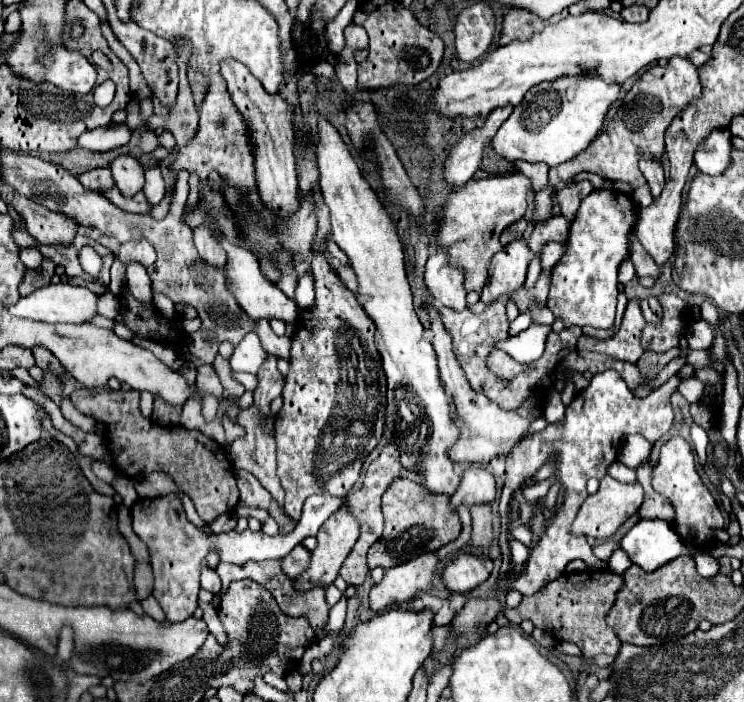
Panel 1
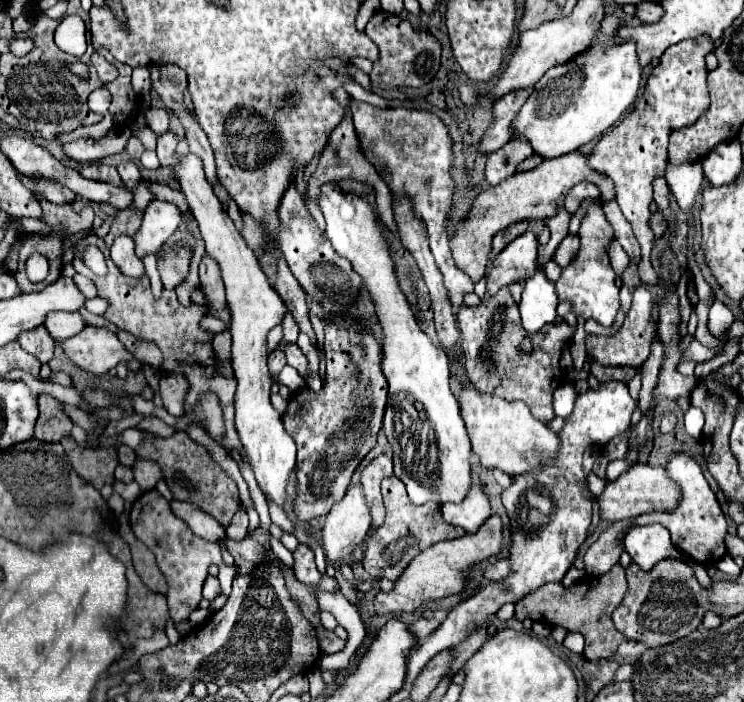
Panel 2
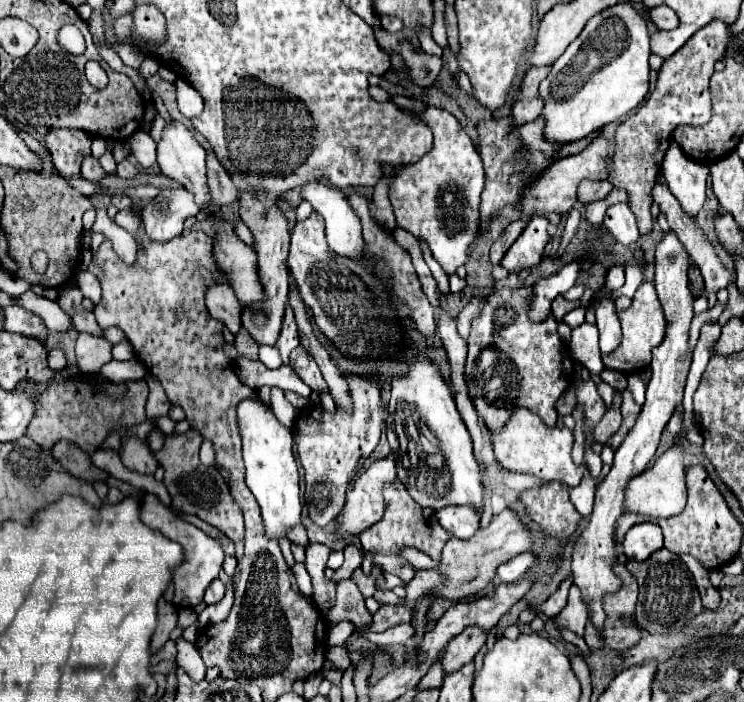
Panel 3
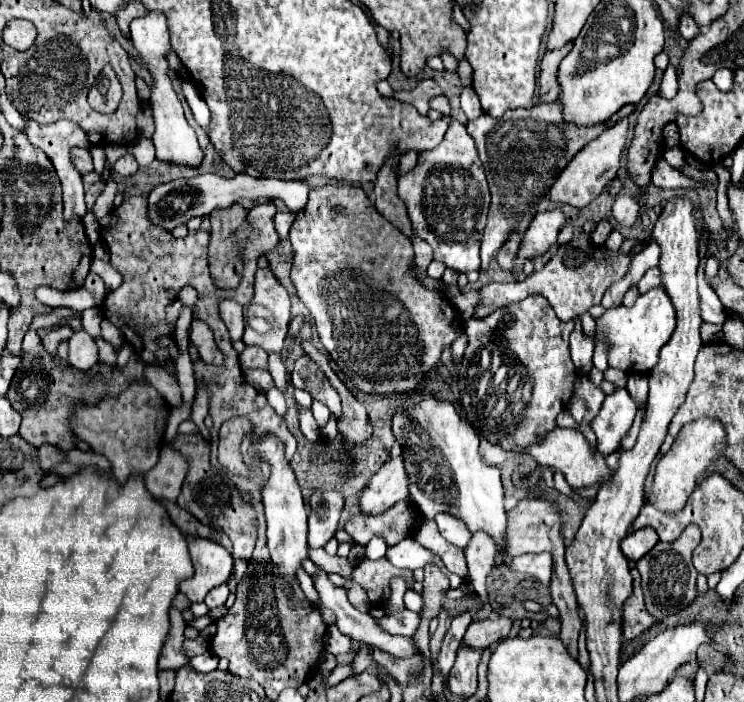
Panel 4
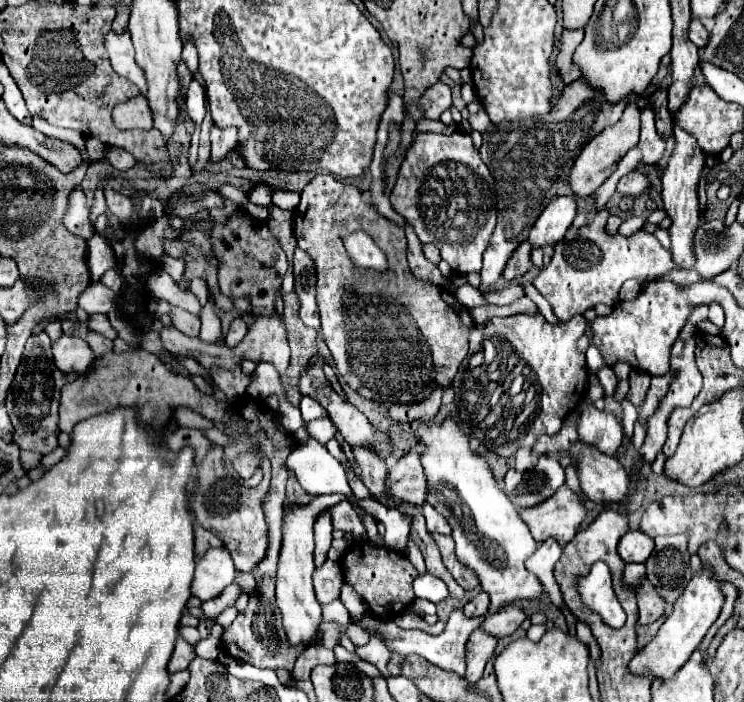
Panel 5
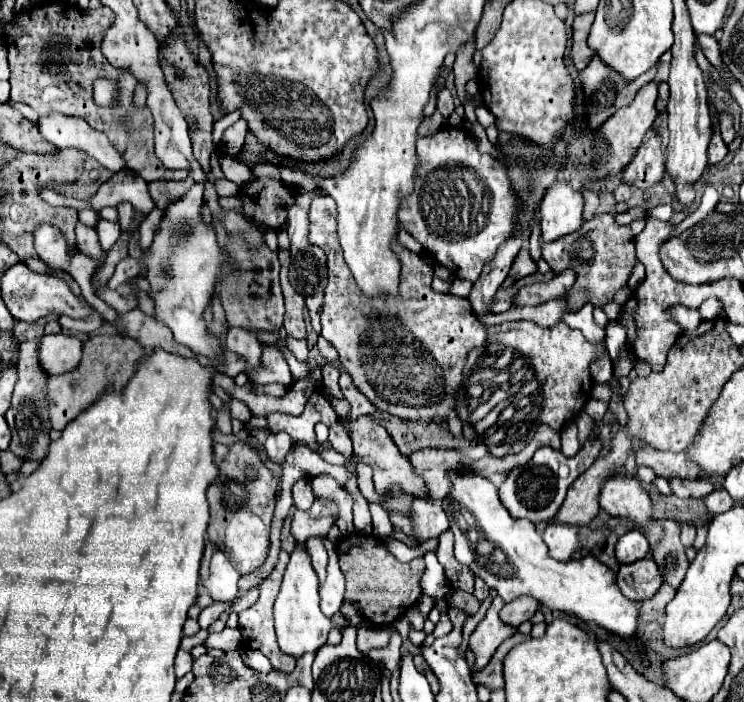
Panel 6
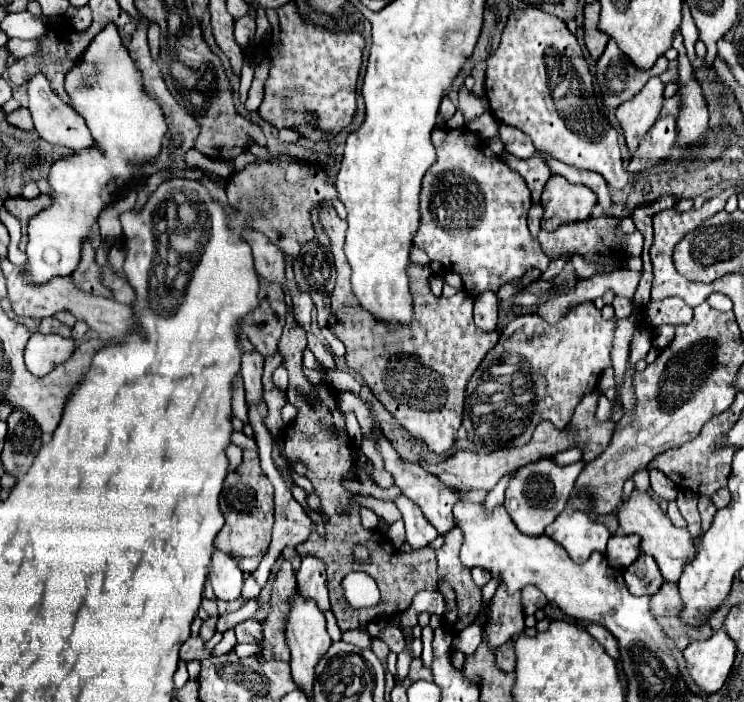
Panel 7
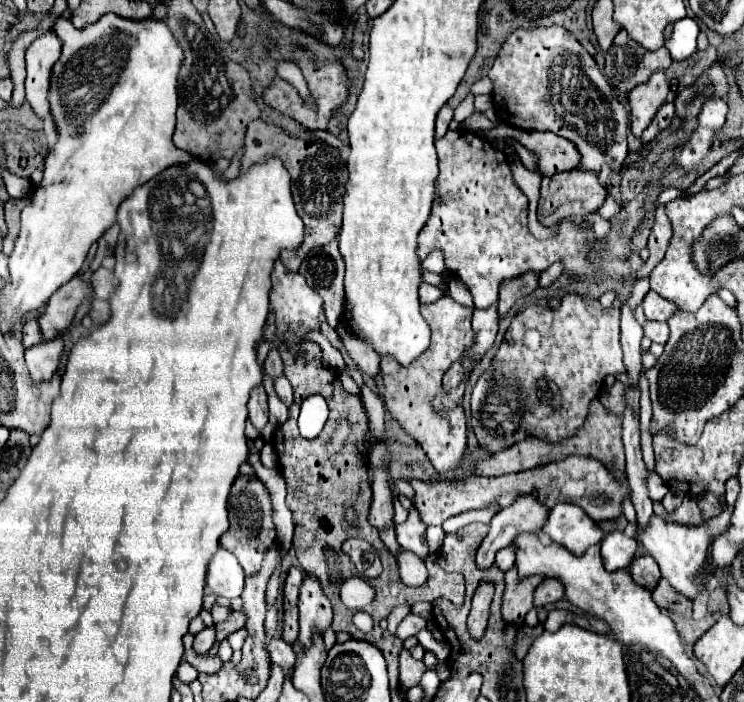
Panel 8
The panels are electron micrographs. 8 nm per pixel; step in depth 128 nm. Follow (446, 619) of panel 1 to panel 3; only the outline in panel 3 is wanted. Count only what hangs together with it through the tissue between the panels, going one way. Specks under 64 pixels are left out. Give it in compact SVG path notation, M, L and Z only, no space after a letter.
M404 624L404 626L396 626L392 630L386 630L384 634L368 634L368 640L372 640L378 646L388 646L388 644L406 644L410 640L410 636L414 634L412 624Z

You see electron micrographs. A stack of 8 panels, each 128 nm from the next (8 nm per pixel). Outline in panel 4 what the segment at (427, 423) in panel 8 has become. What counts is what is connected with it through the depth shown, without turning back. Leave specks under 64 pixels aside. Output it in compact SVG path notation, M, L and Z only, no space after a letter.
M316 186L310 192L308 204L304 210L300 210L296 214L296 220L290 228L290 242L294 248L294 260L292 260L292 282L298 290L300 300L306 304L306 308L310 310L310 314L314 316L316 322L316 330L320 334L320 342L326 348L326 352L330 354L330 358L338 364L338 368L352 380L352 384L370 396L392 396L392 394L406 394L406 392L414 392L416 386L420 386L420 382L442 364L442 352L462 334L462 322L458 318L458 312L454 308L454 304L442 296L438 290L430 290L426 286L422 286L412 274L410 274L410 264L414 260L414 250L412 250L412 240L408 236L404 236L392 222L384 220L384 216L380 216L380 212L374 208L374 204L368 200L368 196L364 194L362 188L356 186Z

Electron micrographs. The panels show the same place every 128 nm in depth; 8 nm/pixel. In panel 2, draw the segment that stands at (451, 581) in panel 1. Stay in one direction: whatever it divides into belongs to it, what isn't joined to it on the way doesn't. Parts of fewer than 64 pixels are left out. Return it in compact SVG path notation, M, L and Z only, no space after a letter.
M496 560L494 564L490 564L488 568L486 568L486 578L488 580L496 580L496 582L500 582L500 580L504 580L506 576L510 576L512 574L512 568L510 568L510 564L508 564L508 560Z

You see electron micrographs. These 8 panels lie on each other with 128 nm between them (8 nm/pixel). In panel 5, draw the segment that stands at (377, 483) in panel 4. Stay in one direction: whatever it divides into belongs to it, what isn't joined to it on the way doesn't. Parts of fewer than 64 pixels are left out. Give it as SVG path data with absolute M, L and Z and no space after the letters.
M410 450L388 470L388 496L394 500L394 504L408 502L420 506L426 502L428 482L420 456L420 450Z

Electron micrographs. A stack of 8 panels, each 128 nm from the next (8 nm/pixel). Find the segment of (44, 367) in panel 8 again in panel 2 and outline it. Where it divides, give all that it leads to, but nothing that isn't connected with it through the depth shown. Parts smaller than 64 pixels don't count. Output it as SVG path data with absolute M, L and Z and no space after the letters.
M86 326L76 336L64 340L62 346L76 366L94 374L106 374L108 370L116 368L120 360L126 360L128 370L132 372L138 372L142 368L142 364L124 350L116 334L106 328Z

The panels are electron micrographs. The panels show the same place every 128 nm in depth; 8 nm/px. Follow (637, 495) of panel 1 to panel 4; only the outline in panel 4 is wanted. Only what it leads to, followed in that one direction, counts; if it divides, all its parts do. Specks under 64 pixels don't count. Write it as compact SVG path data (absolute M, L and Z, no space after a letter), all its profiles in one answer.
M706 416L706 418L700 418L700 420L688 422L680 430L680 434L674 440L672 448L668 450L668 454L658 460L656 476L654 476L654 484L652 484L652 490L648 494L648 500L664 512L680 510L686 504L692 490L696 488L700 476L706 472L706 468L716 458L724 456L726 448L728 448L728 438L726 438L726 432L724 432L724 426L720 424L720 420Z

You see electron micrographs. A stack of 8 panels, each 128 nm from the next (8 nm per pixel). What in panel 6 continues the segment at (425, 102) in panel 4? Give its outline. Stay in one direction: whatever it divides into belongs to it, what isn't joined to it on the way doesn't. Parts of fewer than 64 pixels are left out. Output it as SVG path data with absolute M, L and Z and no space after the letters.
M444 88L440 94L438 94L438 104L436 104L436 108L442 112L442 116L450 116L452 112L454 112L454 102L452 102L452 96L450 96L450 92Z

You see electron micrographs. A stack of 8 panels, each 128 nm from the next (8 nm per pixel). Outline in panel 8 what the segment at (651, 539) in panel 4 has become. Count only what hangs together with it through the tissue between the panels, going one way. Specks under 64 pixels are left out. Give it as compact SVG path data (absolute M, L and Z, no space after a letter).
M614 530L606 534L606 538L602 540L602 560L606 570L614 572L628 566L628 562L632 562L632 558L636 556L636 550L636 540L628 538L624 532Z

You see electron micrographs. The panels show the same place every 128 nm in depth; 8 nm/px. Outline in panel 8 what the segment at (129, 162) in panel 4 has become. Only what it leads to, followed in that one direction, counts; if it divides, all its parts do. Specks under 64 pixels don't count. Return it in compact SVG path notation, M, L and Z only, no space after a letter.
M54 30L38 36L26 50L26 100L42 120L50 116L50 104L46 100L46 94L50 88L52 64L60 58L60 50L62 44Z

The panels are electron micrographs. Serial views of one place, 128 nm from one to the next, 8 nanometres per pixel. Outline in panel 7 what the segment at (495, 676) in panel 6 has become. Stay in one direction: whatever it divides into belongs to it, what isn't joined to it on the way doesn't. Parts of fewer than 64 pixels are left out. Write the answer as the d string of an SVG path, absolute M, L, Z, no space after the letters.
M510 638L496 650L496 666L504 672L512 672L516 666L516 652L514 652L516 638Z

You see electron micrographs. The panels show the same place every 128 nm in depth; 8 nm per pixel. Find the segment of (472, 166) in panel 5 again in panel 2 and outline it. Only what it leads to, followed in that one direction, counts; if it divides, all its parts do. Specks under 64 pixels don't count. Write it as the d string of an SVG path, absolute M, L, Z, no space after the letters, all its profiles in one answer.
M344 88L336 92L336 100L342 106L348 106L352 112L354 128L360 136L364 156L372 162L372 166L384 164L384 182L388 184L392 196L408 196L408 200L412 200L412 210L428 228L430 250L436 258L440 272L444 274L444 286L450 294L450 302L454 306L462 306L462 296L474 290L474 282L456 268L450 250L450 234L446 232L446 220L450 220L454 194L454 140L446 124L434 112L428 110L380 110L360 100L354 100Z

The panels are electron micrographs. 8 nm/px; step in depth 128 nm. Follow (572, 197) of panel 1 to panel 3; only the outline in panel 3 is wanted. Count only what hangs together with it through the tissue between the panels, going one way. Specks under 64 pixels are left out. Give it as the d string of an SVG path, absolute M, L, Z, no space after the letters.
M584 180L580 184L580 202L594 202L594 200L604 200L610 190L612 190L612 182L610 180L602 180L602 182L592 182L592 180Z

